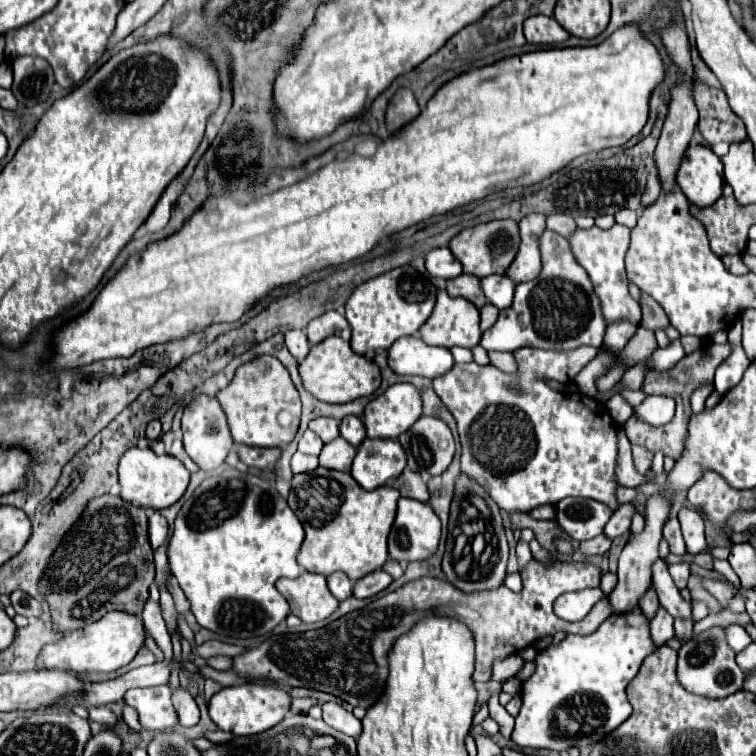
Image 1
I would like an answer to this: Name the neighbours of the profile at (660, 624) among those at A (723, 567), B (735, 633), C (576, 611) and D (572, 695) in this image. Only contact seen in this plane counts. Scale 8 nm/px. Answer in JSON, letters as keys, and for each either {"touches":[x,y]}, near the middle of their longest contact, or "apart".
{"A":"apart","B":"apart","C":"apart","D":{"touches":[651,634]}}

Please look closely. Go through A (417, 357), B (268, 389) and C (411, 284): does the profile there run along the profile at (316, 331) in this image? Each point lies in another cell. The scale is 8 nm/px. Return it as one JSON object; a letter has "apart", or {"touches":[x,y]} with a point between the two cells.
{"A":"apart","B":"apart","C":{"touches":[345,317]}}

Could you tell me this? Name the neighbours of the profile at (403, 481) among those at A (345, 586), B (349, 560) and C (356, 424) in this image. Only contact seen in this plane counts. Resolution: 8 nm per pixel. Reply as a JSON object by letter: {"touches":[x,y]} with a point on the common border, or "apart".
{"A":"apart","B":{"touches":[395,489]},"C":"apart"}

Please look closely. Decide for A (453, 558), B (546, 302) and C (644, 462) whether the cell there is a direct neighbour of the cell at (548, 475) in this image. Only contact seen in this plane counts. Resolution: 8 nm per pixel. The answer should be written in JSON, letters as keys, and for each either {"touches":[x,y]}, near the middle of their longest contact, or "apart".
{"A":{"touches":[483,487]},"B":{"touches":[555,350]},"C":"apart"}

